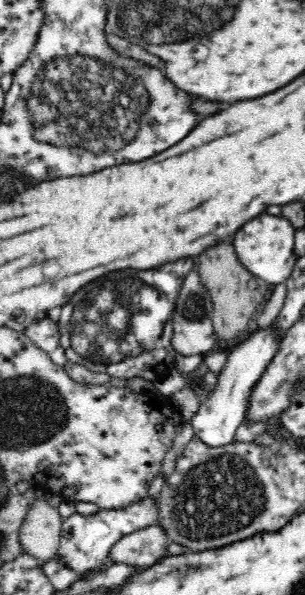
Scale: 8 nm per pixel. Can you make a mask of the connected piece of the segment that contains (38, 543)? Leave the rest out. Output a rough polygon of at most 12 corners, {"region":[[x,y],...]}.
{"region":[[36,498],[20,527],[24,551],[42,562],[59,552],[57,508]]}

